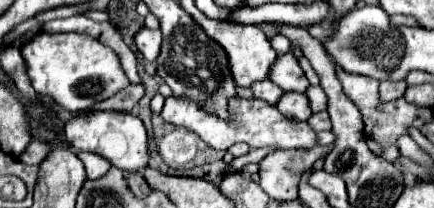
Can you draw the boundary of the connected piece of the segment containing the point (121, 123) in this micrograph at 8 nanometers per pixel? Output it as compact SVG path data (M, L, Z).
M90 112L86 116L78 116L70 120L64 128L66 140L74 150L86 150L104 156L112 166L122 172L140 172L148 166L148 134L142 120L134 114L118 114L118 112Z

